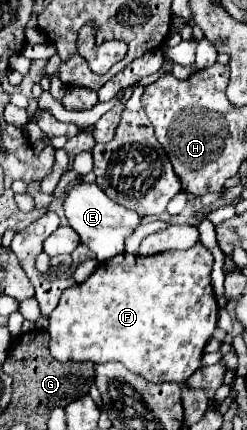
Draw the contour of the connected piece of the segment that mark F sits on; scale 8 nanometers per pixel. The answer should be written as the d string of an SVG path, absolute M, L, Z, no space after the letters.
M196 243L192 249L188 251L162 251L156 255L148 255L148 257L140 257L140 255L130 255L130 253L120 253L112 259L104 263L98 263L96 271L80 285L68 287L62 293L62 299L58 303L58 307L50 313L50 327L48 327L48 335L50 335L50 343L48 349L52 353L54 359L58 361L92 361L92 363L108 363L108 361L120 361L124 363L130 371L142 375L146 381L152 383L164 383L164 381L174 381L174 383L184 383L196 369L202 367L202 355L204 355L204 345L206 341L212 337L214 329L216 329L216 317L218 317L218 303L210 285L210 273L212 273L212 265L214 265L214 255L202 245Z

